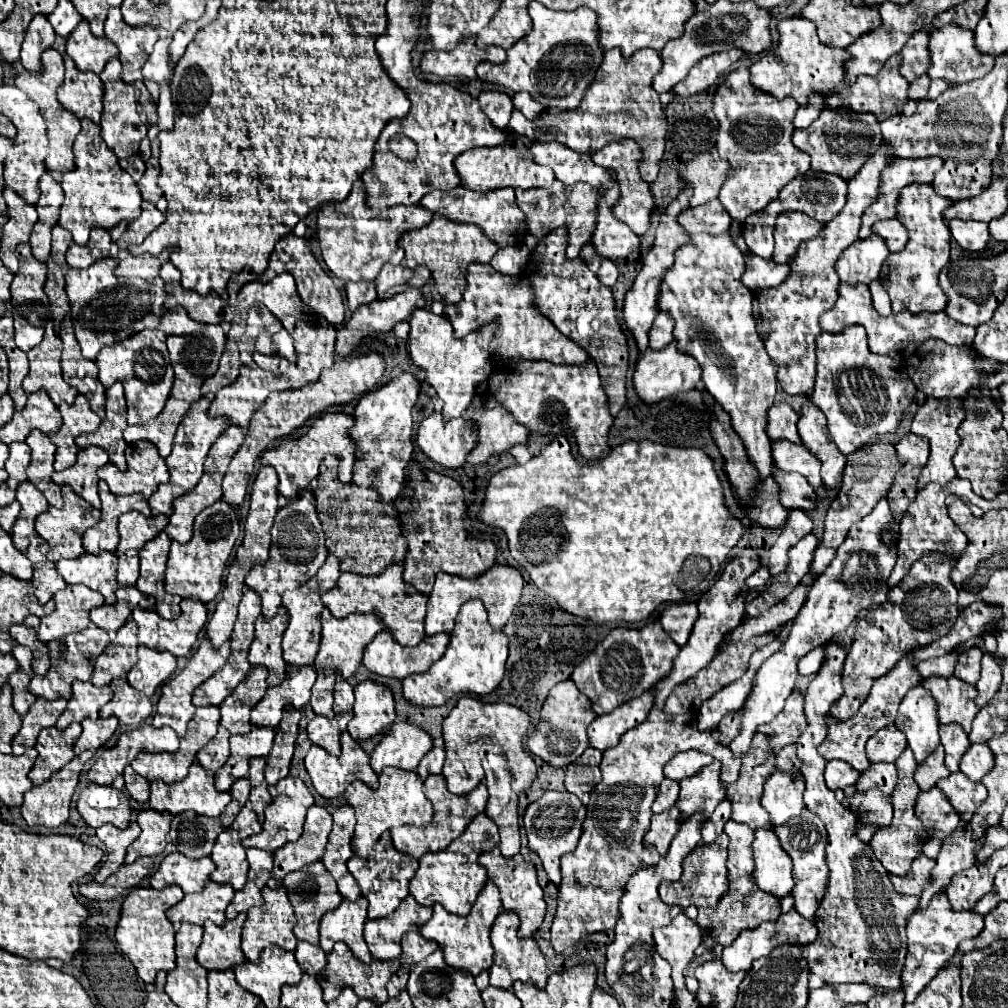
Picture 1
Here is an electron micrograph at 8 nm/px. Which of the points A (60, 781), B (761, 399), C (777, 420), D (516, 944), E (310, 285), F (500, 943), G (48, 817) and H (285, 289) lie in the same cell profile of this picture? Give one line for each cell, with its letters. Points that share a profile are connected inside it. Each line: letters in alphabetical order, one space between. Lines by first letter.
A G
B
C
D F
E
H

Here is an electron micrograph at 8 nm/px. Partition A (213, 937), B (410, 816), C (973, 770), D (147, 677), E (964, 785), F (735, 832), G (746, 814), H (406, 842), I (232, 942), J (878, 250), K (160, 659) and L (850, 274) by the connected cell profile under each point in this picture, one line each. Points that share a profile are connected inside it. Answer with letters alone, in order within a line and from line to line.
A I
B
C
D K
E
F
G
H
J L

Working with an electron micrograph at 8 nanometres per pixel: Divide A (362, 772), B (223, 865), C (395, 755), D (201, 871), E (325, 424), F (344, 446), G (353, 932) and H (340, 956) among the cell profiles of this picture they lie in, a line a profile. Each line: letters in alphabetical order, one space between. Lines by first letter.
A
B
C
D
E F
G
H

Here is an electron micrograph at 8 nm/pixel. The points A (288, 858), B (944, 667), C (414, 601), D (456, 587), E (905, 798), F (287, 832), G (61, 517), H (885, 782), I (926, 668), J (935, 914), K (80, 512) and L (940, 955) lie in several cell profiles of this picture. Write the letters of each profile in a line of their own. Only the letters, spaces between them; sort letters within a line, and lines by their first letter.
A
B I
C
D
E
F
G K
H
J L

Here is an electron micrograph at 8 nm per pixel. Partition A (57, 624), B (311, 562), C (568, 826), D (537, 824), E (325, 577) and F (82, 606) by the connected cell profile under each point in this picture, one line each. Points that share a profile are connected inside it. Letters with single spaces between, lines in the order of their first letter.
A F
B
C D
E

